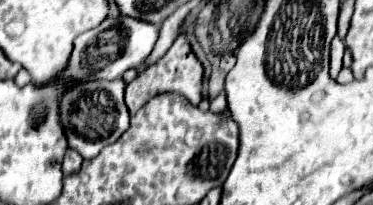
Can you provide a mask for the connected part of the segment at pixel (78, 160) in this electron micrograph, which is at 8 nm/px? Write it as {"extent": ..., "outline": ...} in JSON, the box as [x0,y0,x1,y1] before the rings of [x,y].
{"extent":[62,150,82,176],"outline":[[[66,150],[66,156],[64,156],[64,162],[62,162],[62,172],[64,176],[70,176],[74,172],[80,170],[80,164],[82,164],[82,156],[78,156],[78,152],[74,150]]]}

